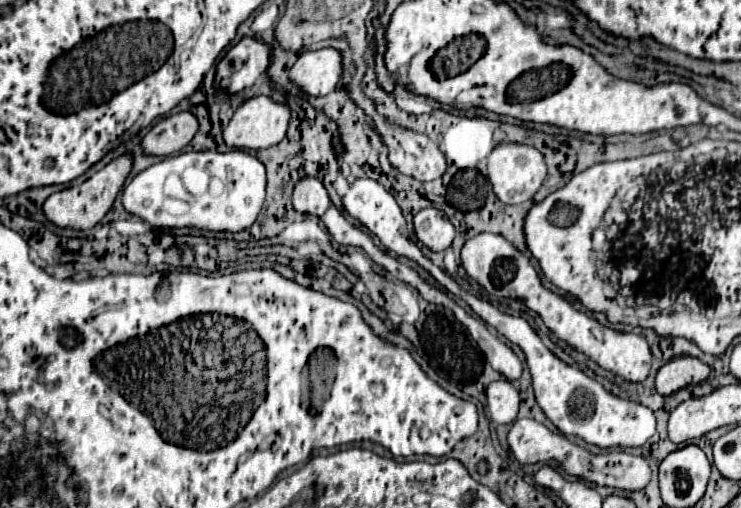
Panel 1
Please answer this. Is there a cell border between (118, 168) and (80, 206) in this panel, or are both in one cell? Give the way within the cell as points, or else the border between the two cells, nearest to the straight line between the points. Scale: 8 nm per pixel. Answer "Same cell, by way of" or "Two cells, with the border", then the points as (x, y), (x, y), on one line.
Same cell, by way of (79, 205)

